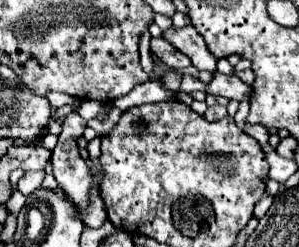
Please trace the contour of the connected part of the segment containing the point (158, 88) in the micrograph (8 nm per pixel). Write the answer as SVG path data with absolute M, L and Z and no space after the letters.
M150 79L144 85L136 85L128 95L114 99L114 107L118 107L120 111L128 111L134 105L166 101L166 99L170 99L170 95L172 95L172 91L164 87L162 79Z

